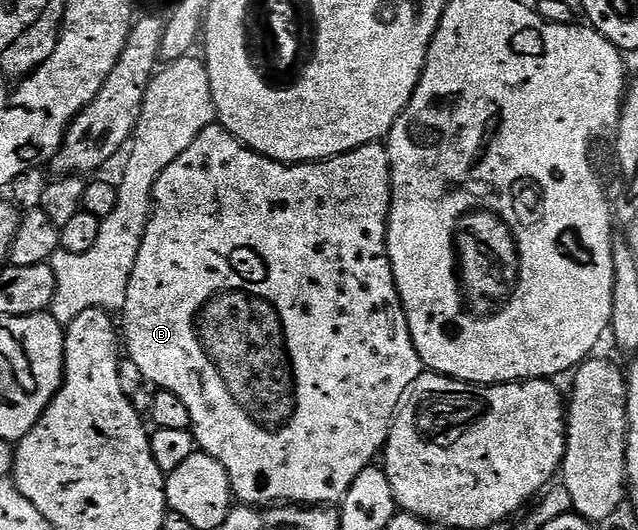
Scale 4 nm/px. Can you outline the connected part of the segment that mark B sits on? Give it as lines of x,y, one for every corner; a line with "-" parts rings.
215,123
200,131
196,139
192,139
192,147
180,155
160,175
160,179
154,188
154,199
150,222
146,228
144,239
140,243
140,255
136,255
136,263
132,267
130,282
126,288
126,302
120,310
120,333
124,338
124,349
128,352
128,360
140,367
140,375
143,382
150,381
159,390
180,395
184,407
188,407
190,416
190,429
194,434
197,448
201,452
212,455
228,471
230,480
230,492
243,505
255,507
270,507
275,503
297,503
303,507
326,507
331,503
341,502
346,496
348,487
360,475
360,471
371,468
374,456
381,454
386,448
386,440
390,434
390,425
394,422
394,414
398,411
398,404
402,402
402,396
412,387
416,378
421,377
424,366
416,347
412,343
410,328
406,322
406,313
402,309
402,300
398,298
398,288
394,282
394,272
390,266
390,257
386,253
386,227
390,223
390,150
385,144
375,143
356,147
339,157
330,157
326,161
307,161
301,165
288,165
284,161
274,161
270,157
260,155
255,149
249,149
242,141
236,140
227,129

